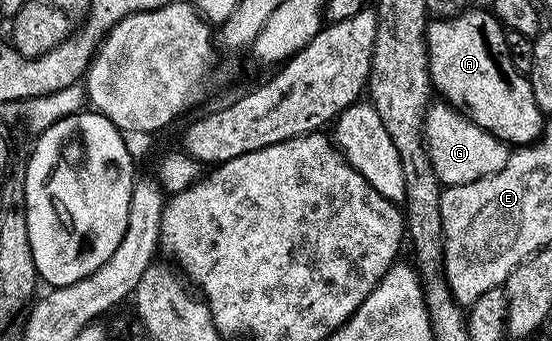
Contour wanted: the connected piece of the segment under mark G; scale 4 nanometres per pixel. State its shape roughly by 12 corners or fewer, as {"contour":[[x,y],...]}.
{"contour":[[445,102],[422,139],[442,186],[471,184],[510,161],[507,145]]}

